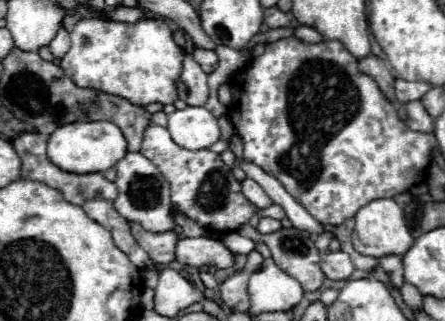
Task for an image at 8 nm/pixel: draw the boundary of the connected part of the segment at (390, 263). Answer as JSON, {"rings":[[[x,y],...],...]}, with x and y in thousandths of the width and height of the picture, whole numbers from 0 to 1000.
{"rings":[[[867,794],[867,801],[858,801],[849,819],[854,819],[854,826],[863,832],[863,844],[876,857],[881,882],[899,900],[899,894],[908,888],[908,863],[903,863],[903,850],[908,850],[908,838],[903,838],[903,801],[899,801],[899,794]]]}

